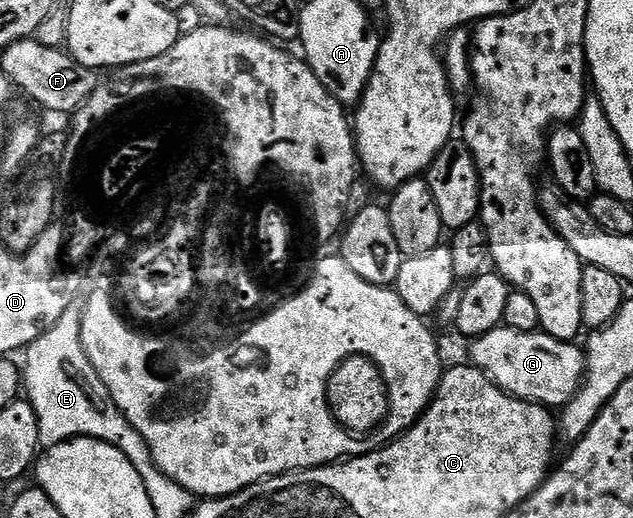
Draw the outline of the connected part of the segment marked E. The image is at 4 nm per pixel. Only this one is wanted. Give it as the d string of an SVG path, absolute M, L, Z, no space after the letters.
M72 305L53 329L25 348L27 360L21 363L21 379L25 384L25 398L37 413L40 444L49 448L66 439L96 439L121 449L137 465L148 464L151 454L147 443L119 412L105 381L101 381L81 345L82 320L80 308Z

